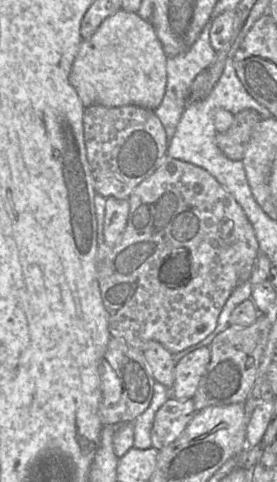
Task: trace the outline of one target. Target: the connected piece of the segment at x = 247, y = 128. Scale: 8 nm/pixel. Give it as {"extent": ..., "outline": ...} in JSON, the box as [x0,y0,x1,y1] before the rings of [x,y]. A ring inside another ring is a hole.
{"extent":[216,109,261,160],"outline":[[[252,109],[235,114],[229,129],[216,134],[218,148],[230,160],[242,160],[254,127],[261,119],[259,113]]]}

